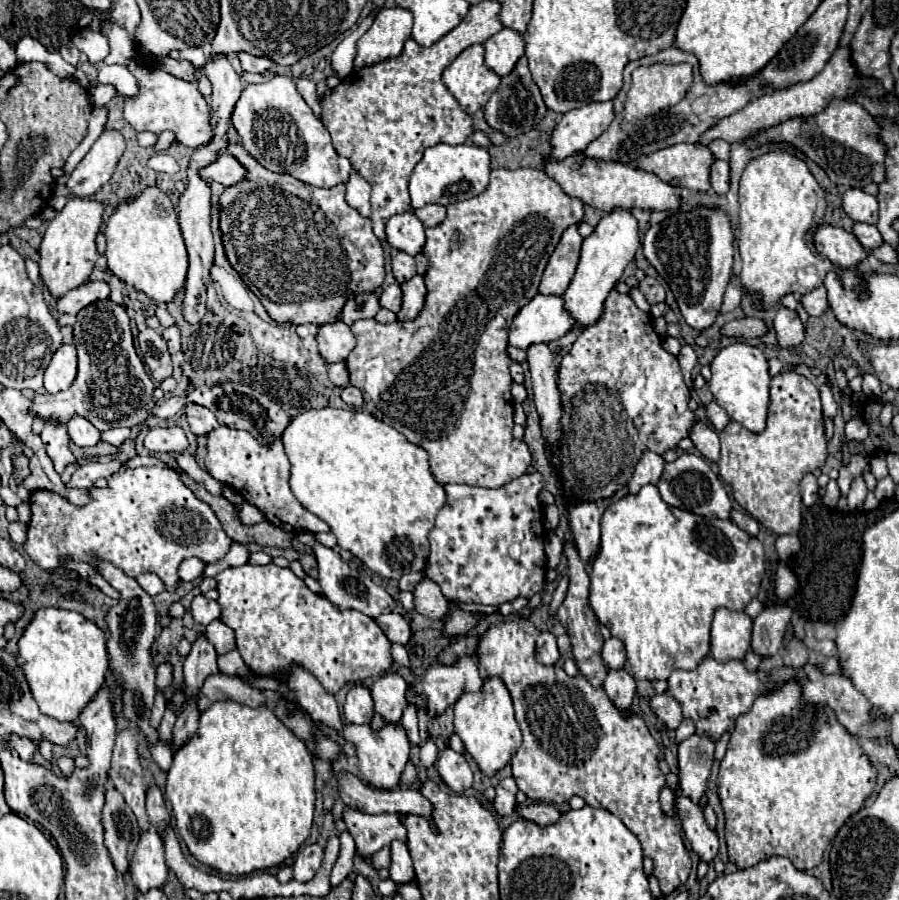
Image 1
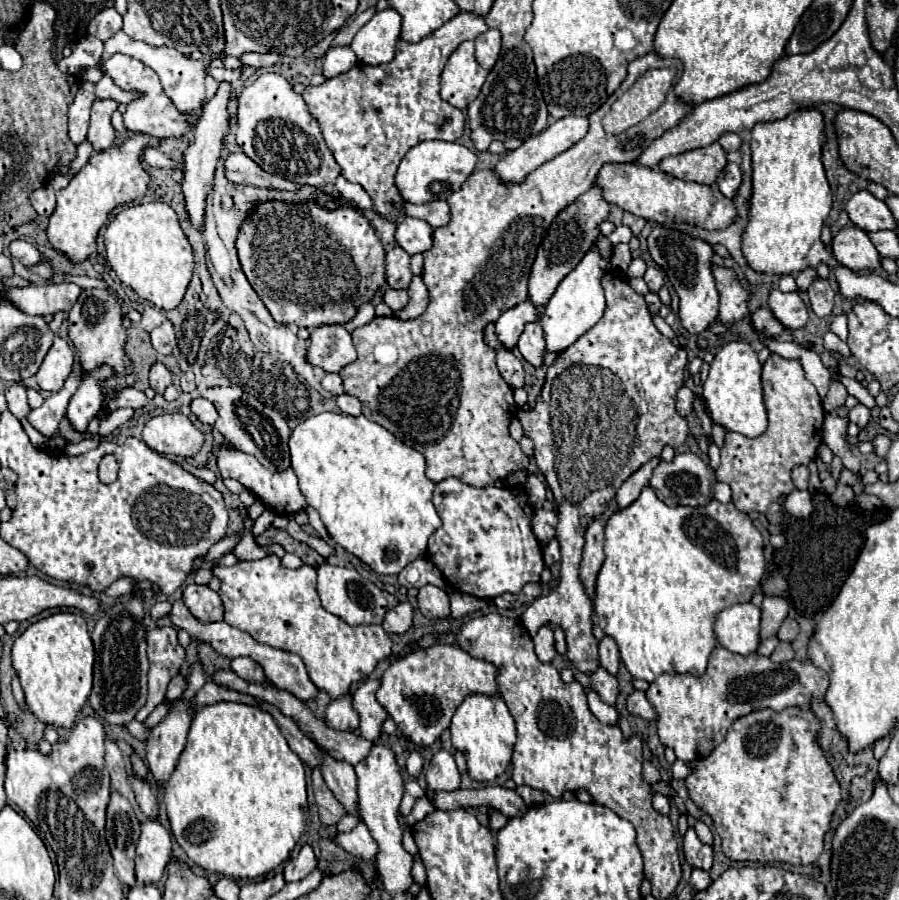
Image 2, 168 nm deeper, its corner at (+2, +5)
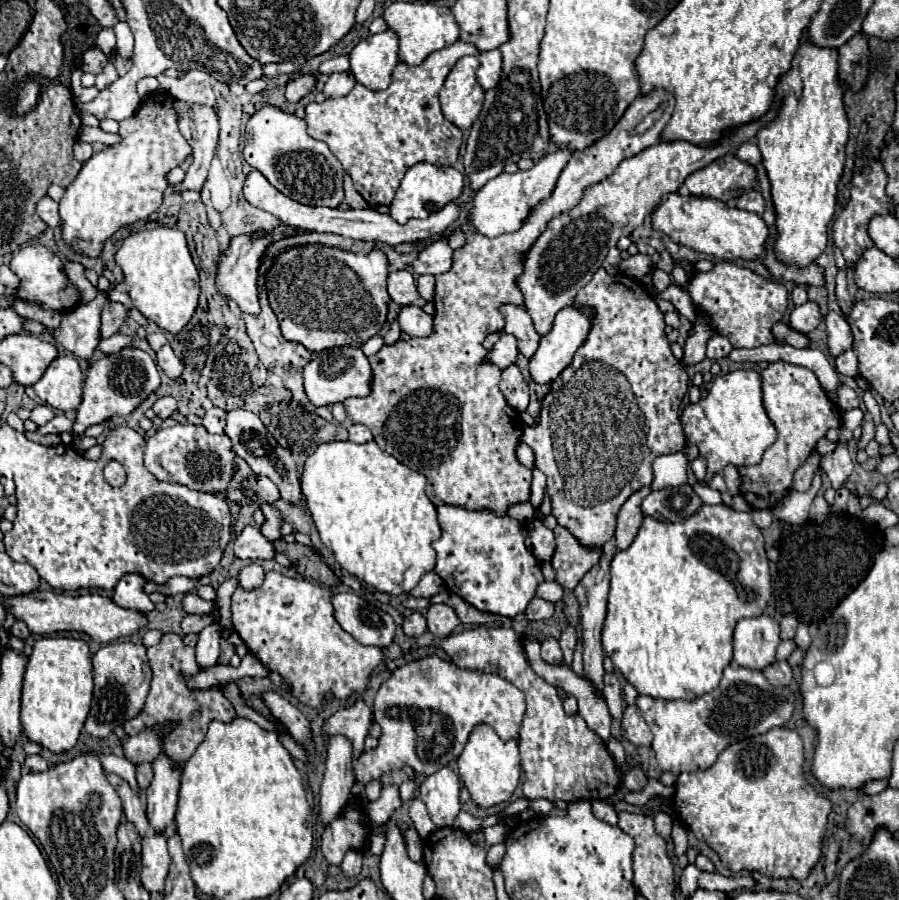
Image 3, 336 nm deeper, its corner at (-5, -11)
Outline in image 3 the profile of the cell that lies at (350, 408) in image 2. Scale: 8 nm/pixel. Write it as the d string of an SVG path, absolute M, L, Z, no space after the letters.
M348 424L348 434L350 434L348 440L356 442L356 444L364 444L364 442L372 440L372 432L360 424Z

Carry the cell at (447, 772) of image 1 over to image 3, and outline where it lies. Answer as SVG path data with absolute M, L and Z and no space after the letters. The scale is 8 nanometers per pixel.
M442 768L420 784L420 800L426 804L432 822L438 828L452 826L460 812L460 780L450 768Z

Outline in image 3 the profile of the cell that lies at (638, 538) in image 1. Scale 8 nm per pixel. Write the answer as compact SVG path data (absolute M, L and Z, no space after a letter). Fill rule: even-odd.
M702 504L702 508L698 508L698 512L694 516L690 516L686 522L676 522L676 524L658 522L658 520L644 520L640 530L638 530L638 536L634 538L630 548L620 550L614 556L610 574L612 576L610 576L610 592L608 592L608 614L606 614L606 622L604 622L604 628L602 628L604 652L610 656L614 668L620 670L620 674L638 690L638 694L650 696L650 698L662 698L662 700L680 700L680 698L682 700L694 700L694 698L700 698L702 694L718 688L720 678L722 678L722 670L732 660L732 634L734 634L736 622L740 618L760 616L772 597L769 560L766 558L766 552L764 552L762 532L754 524L750 512L738 512L738 510L732 510L726 504L716 504L716 506ZM744 540L754 542L752 552L742 550Z

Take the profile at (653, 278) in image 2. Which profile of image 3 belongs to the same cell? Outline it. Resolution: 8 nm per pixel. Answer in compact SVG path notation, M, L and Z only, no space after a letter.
M654 270L654 274L652 274L652 282L654 282L654 286L656 286L656 290L666 290L670 284L672 284L672 280L670 280L670 276L664 272L664 270Z

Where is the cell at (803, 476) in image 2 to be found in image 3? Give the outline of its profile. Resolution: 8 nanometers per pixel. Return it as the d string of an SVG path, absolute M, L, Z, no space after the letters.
M814 450L808 458L806 458L806 462L794 472L794 480L792 480L792 490L798 490L798 492L806 492L808 488L810 488L810 484L812 484L812 478L814 478L814 474L816 474L816 470L820 468L820 454Z

